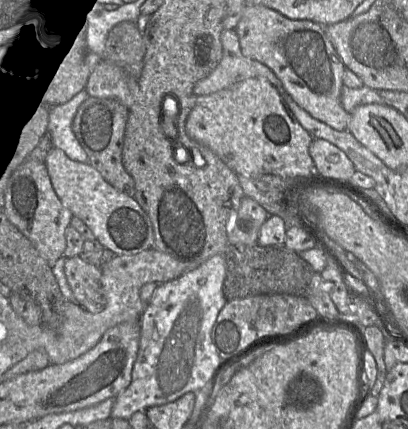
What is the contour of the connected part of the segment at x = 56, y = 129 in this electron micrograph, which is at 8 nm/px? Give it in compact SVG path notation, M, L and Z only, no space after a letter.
M83 90L63 108L44 110L49 112L48 133L53 147L62 150L71 160L80 163L88 163L88 156L72 130L72 123L78 108L88 97L87 91Z

